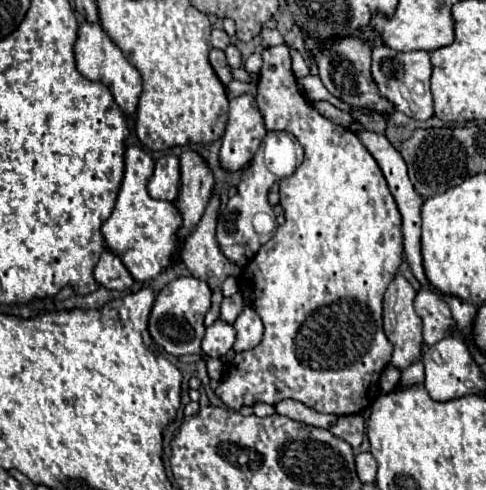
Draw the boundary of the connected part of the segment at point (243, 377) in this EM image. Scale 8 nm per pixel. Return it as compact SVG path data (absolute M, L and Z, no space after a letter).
M270 46L268 50L262 52L262 56L264 56L264 64L262 64L262 70L260 70L256 102L258 102L258 108L264 116L266 130L284 130L284 132L294 134L304 148L304 162L296 168L296 172L292 176L280 180L280 204L284 206L286 220L284 220L282 226L278 226L276 234L260 248L256 258L252 258L252 262L246 266L242 282L240 282L240 288L242 288L242 294L246 296L246 302L254 308L254 312L264 322L264 338L256 348L252 348L248 352L238 352L234 356L234 360L228 368L228 378L224 382L220 382L220 386L216 388L216 394L232 410L240 410L246 404L248 406L254 406L256 402L278 404L284 398L292 398L292 400L298 400L298 402L306 404L308 408L312 408L316 412L324 412L324 414L336 414L336 416L358 414L364 408L368 408L374 402L374 398L380 394L378 380L380 380L384 366L388 364L388 360L392 356L392 342L388 342L388 338L382 330L382 296L384 296L384 290L388 288L388 284L392 282L392 278L396 276L396 270L402 264L402 252L404 252L402 250L402 218L400 218L396 202L390 194L390 188L386 184L386 178L382 176L380 166L376 164L372 154L364 148L360 138L350 128L334 124L328 118L324 118L322 114L318 114L314 110L314 106L300 94L294 72L292 72L288 46Z

